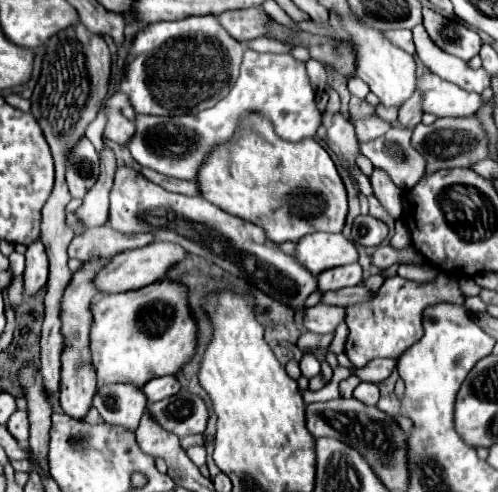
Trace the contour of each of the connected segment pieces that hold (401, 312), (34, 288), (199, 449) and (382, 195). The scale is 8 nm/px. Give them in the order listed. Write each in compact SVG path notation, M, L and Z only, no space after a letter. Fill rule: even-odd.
M438 274L432 282L412 282L400 276L388 278L382 288L374 294L374 298L366 304L348 306L346 324L348 324L348 340L346 340L346 356L354 366L364 366L374 358L398 358L402 356L412 344L416 344L424 330L422 330L422 312L430 304L438 302L452 302L462 304L462 290L458 284L458 276Z
M34 242L26 250L24 270L24 294L34 296L48 280L48 256L42 242Z
M190 446L190 448L186 450L186 454L188 454L188 458L190 458L196 466L206 464L206 448L204 448L204 446Z
M374 168L370 174L370 184L374 188L374 196L390 212L390 216L400 218L402 216L402 202L400 202L402 190L392 182L392 178L382 168Z

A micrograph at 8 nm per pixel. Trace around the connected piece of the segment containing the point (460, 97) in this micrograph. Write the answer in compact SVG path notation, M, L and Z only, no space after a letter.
M426 72L420 80L424 92L422 108L436 118L464 118L474 116L482 106L482 96L476 92L466 92L452 82L438 78L432 72Z

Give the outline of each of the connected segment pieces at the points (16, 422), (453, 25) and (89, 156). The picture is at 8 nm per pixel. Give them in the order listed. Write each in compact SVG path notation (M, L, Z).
M18 410L8 422L8 430L20 444L26 444L28 442L28 430L30 430L28 414L24 410Z
M428 8L424 10L424 28L432 38L432 42L452 56L470 60L480 52L482 40L472 28L466 28L464 24L448 20L434 10L428 10Z
M82 138L74 152L68 156L66 180L70 186L72 198L84 198L86 192L94 186L100 174L98 154L88 138Z

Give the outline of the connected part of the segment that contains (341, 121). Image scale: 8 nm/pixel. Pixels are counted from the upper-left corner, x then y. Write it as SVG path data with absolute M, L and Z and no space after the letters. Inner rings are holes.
M344 114L334 116L334 124L328 128L328 138L336 152L340 152L344 158L354 162L360 148L358 148L358 140L354 134L354 126Z

